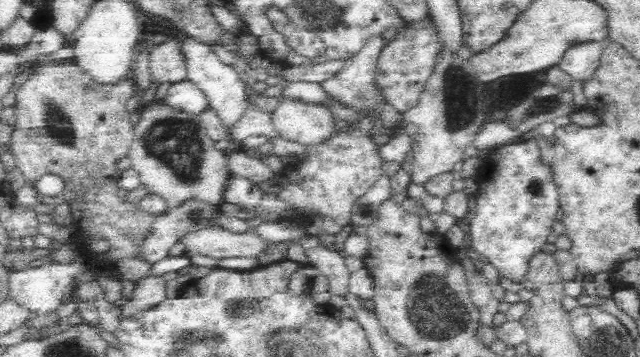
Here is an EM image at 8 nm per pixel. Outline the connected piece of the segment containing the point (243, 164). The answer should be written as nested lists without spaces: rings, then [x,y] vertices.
[[[241,147],[224,153],[224,162],[229,175],[248,178],[255,184],[275,178],[276,175],[270,167],[253,157],[253,154],[243,150]]]

